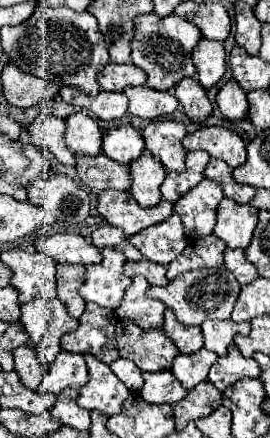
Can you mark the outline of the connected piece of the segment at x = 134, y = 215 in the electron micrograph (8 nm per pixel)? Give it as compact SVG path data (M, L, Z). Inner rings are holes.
M103 191L97 197L97 211L115 227L121 227L127 237L147 229L151 225L167 221L173 215L173 203L161 201L155 207L143 209L129 193Z

